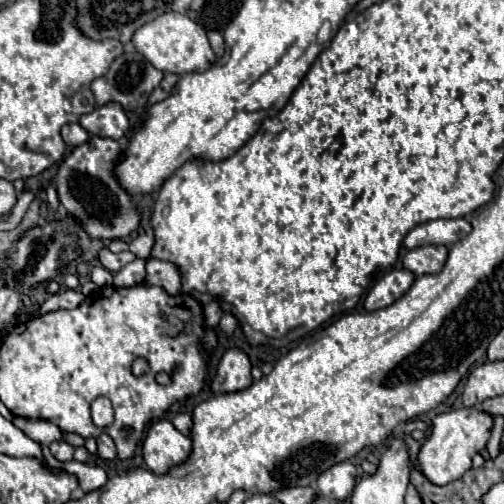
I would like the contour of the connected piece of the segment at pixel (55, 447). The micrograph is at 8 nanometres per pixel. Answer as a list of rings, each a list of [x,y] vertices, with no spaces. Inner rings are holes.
[[[58,440],[58,442],[52,442],[52,444],[50,444],[50,452],[52,452],[58,460],[66,462],[66,460],[72,460],[72,456],[74,456],[74,446],[70,446],[70,444],[64,442],[64,440]]]

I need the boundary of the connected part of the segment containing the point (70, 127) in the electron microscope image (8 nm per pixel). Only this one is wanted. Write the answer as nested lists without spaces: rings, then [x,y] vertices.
[[[66,124],[62,128],[62,138],[70,148],[74,148],[78,144],[84,144],[90,138],[90,134],[80,124]]]

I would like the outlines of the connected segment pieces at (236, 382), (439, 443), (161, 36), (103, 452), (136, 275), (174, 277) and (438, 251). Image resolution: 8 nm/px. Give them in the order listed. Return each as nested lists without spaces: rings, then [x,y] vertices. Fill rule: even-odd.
[[[230,348],[216,368],[216,376],[212,378],[212,390],[222,394],[248,388],[252,384],[250,370],[252,364],[248,354],[242,348]]]
[[[460,408],[446,414],[438,414],[432,420],[432,432],[424,440],[418,454],[418,462],[422,466],[424,476],[438,486],[444,486],[460,478],[472,466],[474,454],[478,454],[486,446],[492,434],[492,426],[494,426],[494,416],[490,416],[480,408]]]
[[[166,12],[154,18],[152,22],[146,22],[134,32],[132,44],[142,56],[146,56],[146,60],[150,60],[150,64],[154,64],[154,68],[162,72],[172,72],[172,74],[184,74],[194,70],[202,72],[216,62],[216,54],[208,42],[206,30],[180,12]]]
[[[102,434],[102,436],[98,438],[98,456],[104,458],[104,460],[116,458],[116,446],[114,446],[114,440],[112,440],[108,434]]]
[[[134,260],[126,264],[116,276],[114,276],[114,286],[134,286],[142,282],[142,272],[144,272],[144,260]]]
[[[150,258],[146,264],[146,282],[162,286],[170,296],[176,296],[182,292],[182,276],[180,268],[172,262]]]
[[[420,246],[414,250],[408,250],[404,256],[404,268],[414,272],[416,276],[424,274],[438,274],[442,266],[446,264],[448,248],[446,246]]]

